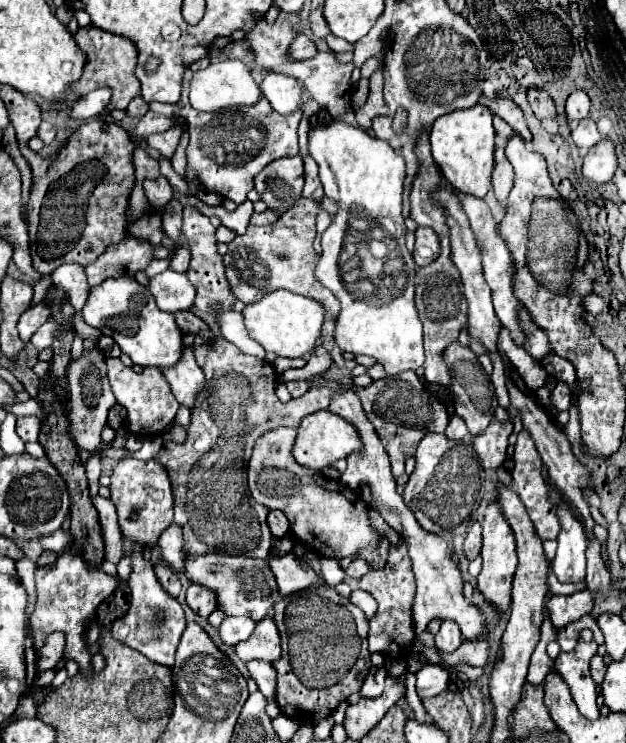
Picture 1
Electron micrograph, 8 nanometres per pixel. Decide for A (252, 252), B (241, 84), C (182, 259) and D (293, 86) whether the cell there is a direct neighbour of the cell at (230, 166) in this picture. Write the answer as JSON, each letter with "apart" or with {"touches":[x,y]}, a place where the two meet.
{"A":"apart","B":{"touches":[215,110]},"C":"apart","D":{"touches":[275,109]}}

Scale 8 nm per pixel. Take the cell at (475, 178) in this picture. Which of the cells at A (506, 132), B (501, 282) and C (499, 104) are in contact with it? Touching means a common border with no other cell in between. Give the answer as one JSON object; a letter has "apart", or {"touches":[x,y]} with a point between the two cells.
{"A":{"touches":[494,130]},"B":{"touches":[468,194]},"C":{"touches":[486,107]}}

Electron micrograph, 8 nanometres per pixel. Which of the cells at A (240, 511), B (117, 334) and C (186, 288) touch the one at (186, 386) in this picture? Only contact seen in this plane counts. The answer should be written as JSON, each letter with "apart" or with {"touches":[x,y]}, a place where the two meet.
{"A":{"touches":[202,373]},"B":{"touches":[177,361]},"C":"apart"}

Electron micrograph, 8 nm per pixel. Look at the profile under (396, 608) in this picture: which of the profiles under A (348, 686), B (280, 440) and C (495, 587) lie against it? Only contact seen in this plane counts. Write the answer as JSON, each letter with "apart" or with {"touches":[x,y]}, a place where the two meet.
{"A":{"touches":[367,638]},"B":{"touches":[385,563]},"C":"apart"}

